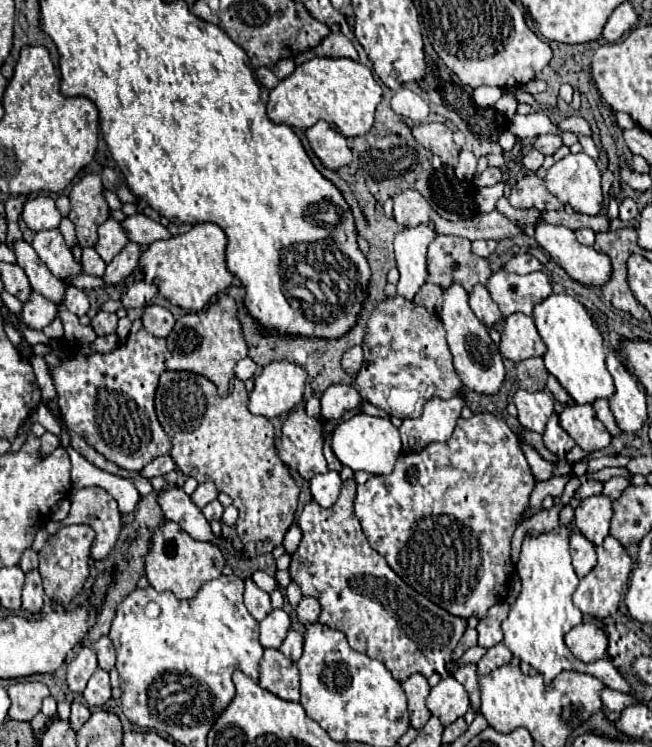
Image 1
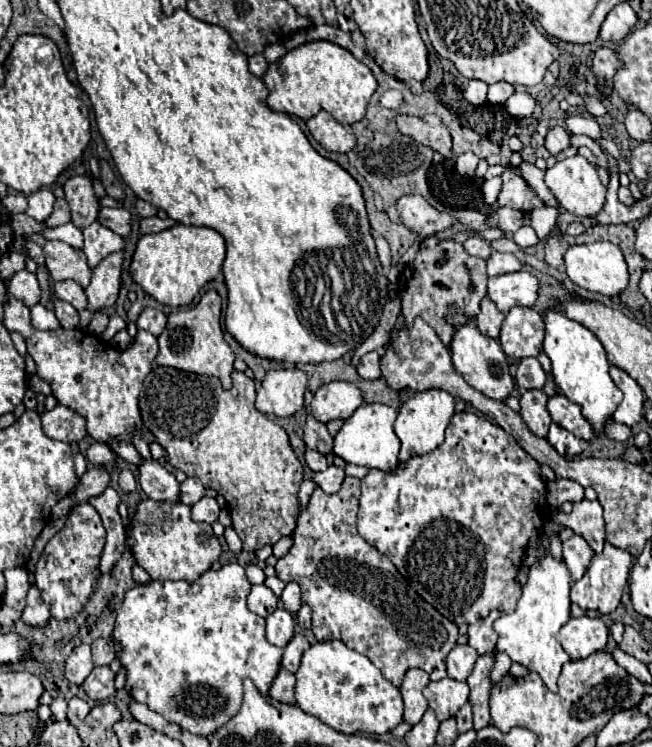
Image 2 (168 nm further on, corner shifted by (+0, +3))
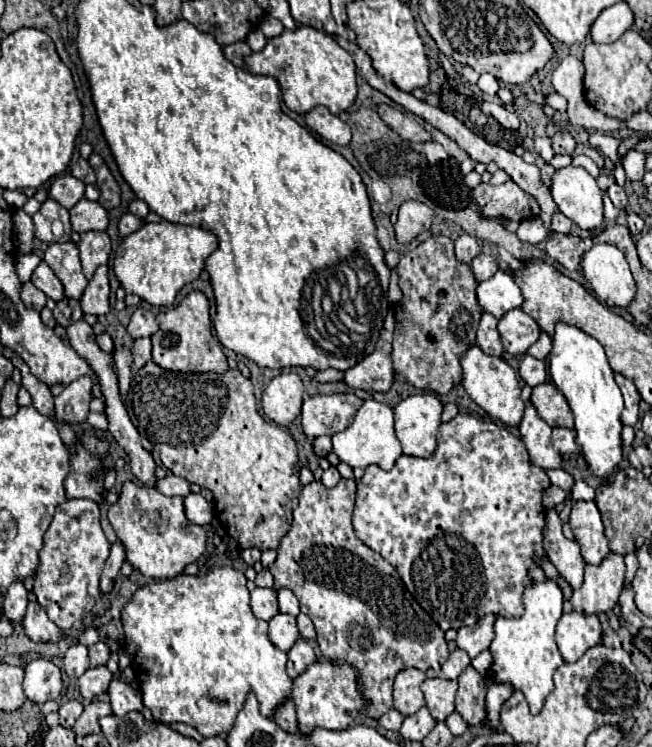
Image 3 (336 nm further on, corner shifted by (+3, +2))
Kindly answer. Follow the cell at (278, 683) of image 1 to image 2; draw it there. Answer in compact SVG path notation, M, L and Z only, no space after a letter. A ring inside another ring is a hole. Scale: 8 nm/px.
M281 668L273 686L271 686L271 690L269 690L269 696L277 702L295 706L297 702L295 702L295 696L293 696L293 688L295 688L295 676L289 670Z

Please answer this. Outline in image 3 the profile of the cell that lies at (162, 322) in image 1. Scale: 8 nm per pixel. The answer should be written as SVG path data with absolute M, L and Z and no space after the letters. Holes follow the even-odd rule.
M136 309L132 313L132 319L128 323L128 333L136 337L152 337L158 331L158 323L152 311L148 309Z

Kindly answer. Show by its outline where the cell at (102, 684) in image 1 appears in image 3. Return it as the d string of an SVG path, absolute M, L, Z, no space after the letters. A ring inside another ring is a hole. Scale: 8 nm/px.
M92 667L78 679L78 687L82 697L92 701L108 691L110 681L112 681L112 673L108 671L108 667Z

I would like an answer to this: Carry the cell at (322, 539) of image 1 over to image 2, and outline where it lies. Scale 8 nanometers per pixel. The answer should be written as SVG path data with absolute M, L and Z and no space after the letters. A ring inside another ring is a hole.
M345 476L341 490L335 494L325 494L321 488L315 488L307 508L303 508L299 514L297 528L293 532L293 546L283 558L277 560L275 574L283 582L293 580L301 586L303 604L307 604L313 612L313 634L319 642L341 640L351 650L367 656L393 686L399 686L409 668L417 666L425 672L433 672L441 662L445 662L447 654L457 644L459 630L451 620L441 616L431 604L409 588L407 580L397 572L385 554L359 536L359 494L359 480L351 476Z

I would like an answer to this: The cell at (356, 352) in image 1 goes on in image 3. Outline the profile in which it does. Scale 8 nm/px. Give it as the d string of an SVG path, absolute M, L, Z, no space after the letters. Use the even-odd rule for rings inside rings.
M390 313L384 321L384 329L380 331L376 349L366 355L360 363L344 373L344 381L350 387L366 389L366 391L388 391L394 369L392 369L392 331L394 331L394 315Z

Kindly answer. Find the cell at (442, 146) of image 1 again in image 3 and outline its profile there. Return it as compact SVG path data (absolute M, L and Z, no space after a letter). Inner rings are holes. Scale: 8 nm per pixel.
M380 105L378 107L378 113L384 119L384 123L390 129L394 129L402 139L418 141L418 143L432 141L432 135L420 123L416 123L412 117L408 117L406 113L400 113L398 109L394 109L390 105Z

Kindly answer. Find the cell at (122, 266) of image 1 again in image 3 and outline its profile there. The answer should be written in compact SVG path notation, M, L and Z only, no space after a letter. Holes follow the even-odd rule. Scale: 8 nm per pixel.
M100 265L94 273L94 277L90 279L88 287L84 289L84 295L80 299L82 311L84 313L92 313L92 315L104 315L110 309L108 303L110 297L110 283L108 283L108 267Z

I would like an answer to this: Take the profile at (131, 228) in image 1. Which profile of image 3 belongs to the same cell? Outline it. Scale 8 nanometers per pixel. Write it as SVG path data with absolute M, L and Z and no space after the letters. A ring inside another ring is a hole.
M78 201L70 209L70 223L76 233L86 233L86 231L106 231L108 227L108 213L98 201Z

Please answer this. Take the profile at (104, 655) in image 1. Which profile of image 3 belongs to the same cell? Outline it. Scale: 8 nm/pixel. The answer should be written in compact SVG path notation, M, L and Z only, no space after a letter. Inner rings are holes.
M96 643L88 647L90 651L90 667L98 667L98 665L106 665L106 661L110 659L110 649L104 643Z

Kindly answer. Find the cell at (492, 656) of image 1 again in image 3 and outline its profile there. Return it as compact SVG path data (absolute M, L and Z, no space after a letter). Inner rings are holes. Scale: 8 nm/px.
M470 665L460 677L458 677L458 693L456 693L456 711L462 715L462 719L468 725L480 725L486 717L486 679Z

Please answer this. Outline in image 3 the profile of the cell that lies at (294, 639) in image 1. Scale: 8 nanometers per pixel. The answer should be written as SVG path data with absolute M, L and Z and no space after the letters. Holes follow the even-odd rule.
M298 639L294 643L294 647L288 651L288 663L286 663L288 677L296 679L306 669L306 665L310 665L314 661L316 661L316 655L314 655L312 647L308 645L308 641L306 639Z

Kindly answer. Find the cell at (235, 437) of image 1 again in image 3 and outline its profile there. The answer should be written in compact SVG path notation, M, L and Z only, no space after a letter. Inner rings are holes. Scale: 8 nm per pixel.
M148 361L132 379L130 403L138 419L138 431L154 445L160 453L162 465L174 475L196 483L198 487L214 493L216 517L224 525L230 537L238 541L242 549L256 547L276 549L282 537L288 533L292 523L292 511L298 507L300 485L300 461L296 441L290 433L278 425L266 423L256 411L256 397L250 379L238 369L226 373L174 373Z

